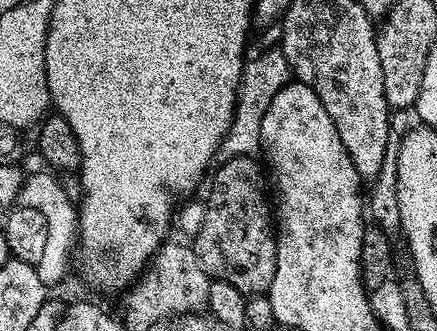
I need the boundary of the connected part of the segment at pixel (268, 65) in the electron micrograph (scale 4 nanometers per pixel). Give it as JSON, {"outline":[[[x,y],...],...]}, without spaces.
{"outline":[[[264,48],[260,53],[260,57],[252,56],[243,66],[243,78],[239,92],[235,94],[235,114],[229,131],[223,136],[221,153],[224,158],[249,157],[260,152],[263,144],[261,119],[265,119],[265,111],[269,103],[273,103],[273,95],[277,95],[277,91],[292,80],[293,74],[282,48]]]}

